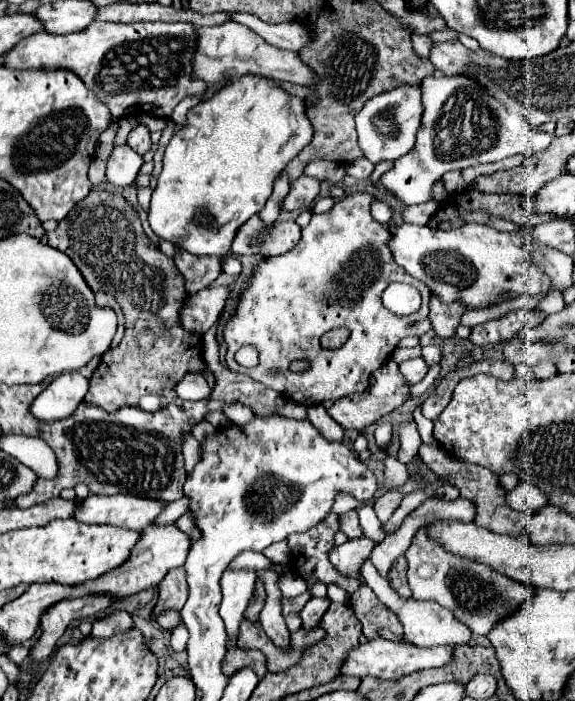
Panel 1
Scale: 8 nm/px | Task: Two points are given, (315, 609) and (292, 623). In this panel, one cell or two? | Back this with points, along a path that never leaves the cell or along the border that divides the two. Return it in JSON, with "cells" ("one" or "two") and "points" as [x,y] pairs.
{"cells":"two","points":[[302,626],[301,611],[303,610],[303,607],[305,607],[305,605],[312,599],[312,597]]}

